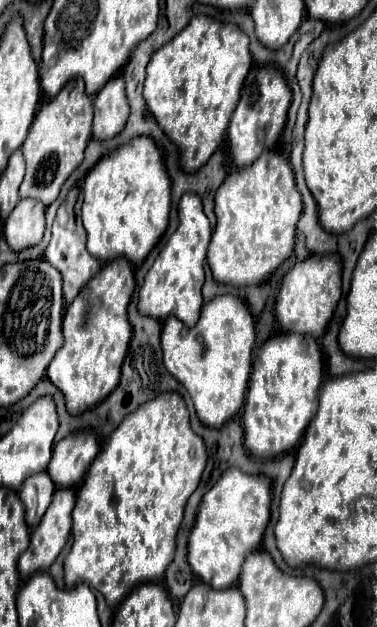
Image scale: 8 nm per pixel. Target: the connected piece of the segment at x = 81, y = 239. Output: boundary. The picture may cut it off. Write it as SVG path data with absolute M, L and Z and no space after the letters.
M75 186L69 190L65 202L59 206L57 210L57 218L55 218L55 224L51 228L53 236L51 236L51 242L45 250L45 260L55 266L61 276L63 276L63 294L65 294L65 302L71 304L71 300L81 292L81 288L87 284L87 280L91 280L91 276L95 276L101 268L99 260L93 258L87 248L85 248L85 232L83 232L83 226L81 226L81 202L83 202L83 196L81 196L81 188Z

